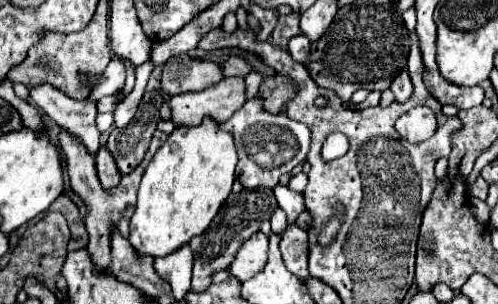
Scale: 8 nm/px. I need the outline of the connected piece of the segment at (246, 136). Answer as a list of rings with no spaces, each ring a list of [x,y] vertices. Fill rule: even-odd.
[[[253,97],[247,101],[231,119],[219,123],[223,131],[229,131],[235,139],[239,163],[237,163],[237,181],[247,187],[275,187],[279,183],[279,177],[287,171],[291,171],[297,163],[305,161],[311,135],[307,125],[297,123],[289,117],[281,115],[269,115],[263,109],[263,101],[259,97]]]

